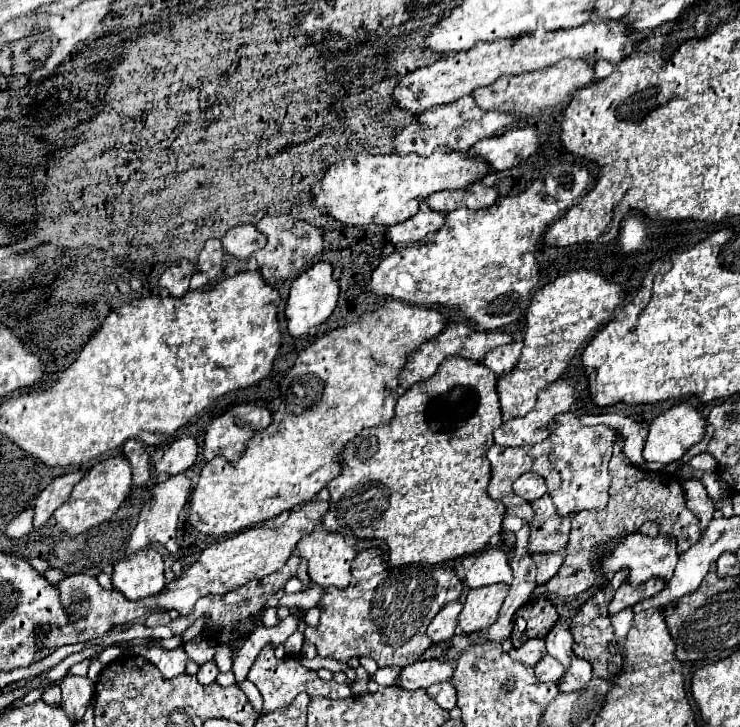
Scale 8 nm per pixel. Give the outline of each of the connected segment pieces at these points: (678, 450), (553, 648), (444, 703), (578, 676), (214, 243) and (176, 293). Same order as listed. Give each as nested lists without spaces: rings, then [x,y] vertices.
[[[679,403],[673,405],[671,409],[667,409],[665,413],[661,413],[657,419],[653,419],[651,427],[649,427],[649,435],[645,441],[645,449],[643,449],[643,457],[647,461],[657,461],[663,465],[669,465],[677,459],[683,457],[683,453],[687,449],[691,449],[695,443],[699,443],[705,437],[705,429],[707,429],[707,419],[701,415],[699,409],[691,407],[689,403]]]
[[[557,623],[549,635],[545,637],[545,643],[547,643],[547,653],[551,653],[555,659],[559,659],[563,663],[563,667],[567,669],[569,667],[569,657],[573,655],[571,651],[571,645],[573,645],[573,637],[571,637],[571,631],[569,631],[569,625],[561,625]]]
[[[439,683],[439,685],[431,685],[427,689],[427,695],[431,695],[431,699],[445,711],[451,711],[457,703],[457,697],[455,697],[455,689],[451,687],[451,683]]]
[[[573,657],[571,667],[569,667],[567,673],[563,675],[559,689],[561,689],[561,693],[577,691],[577,689],[585,687],[585,683],[587,683],[591,677],[593,677],[591,665],[589,665],[585,659],[577,659],[577,657]]]
[[[209,239],[199,253],[199,259],[197,259],[199,271],[207,273],[209,279],[215,279],[219,275],[219,271],[223,269],[223,255],[225,253],[223,253],[221,241],[219,239]]]
[[[179,261],[175,265],[171,265],[159,279],[159,285],[169,289],[169,293],[173,297],[183,297],[189,289],[189,279],[193,275],[195,267],[189,261]]]

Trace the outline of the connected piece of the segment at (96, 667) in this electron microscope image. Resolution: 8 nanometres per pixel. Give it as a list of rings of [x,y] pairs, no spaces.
[[[91,659],[91,665],[89,665],[89,677],[93,679],[93,698],[91,700],[91,704],[94,706],[95,704],[95,685],[97,684],[97,681],[99,681],[99,673],[103,670],[103,665],[96,659]]]

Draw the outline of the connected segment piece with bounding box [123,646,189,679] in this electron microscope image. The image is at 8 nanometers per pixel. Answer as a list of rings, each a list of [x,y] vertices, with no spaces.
[[[143,646],[128,647],[124,650],[124,655],[143,655],[145,659],[149,659],[163,675],[163,679],[173,679],[181,673],[185,673],[185,665],[189,661],[189,655],[185,653],[183,647],[177,649],[161,649],[161,647],[151,647],[151,649],[143,649]]]

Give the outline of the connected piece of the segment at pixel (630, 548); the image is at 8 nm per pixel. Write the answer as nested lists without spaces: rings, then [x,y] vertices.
[[[631,533],[631,535],[625,535],[619,541],[619,545],[615,549],[611,549],[611,553],[603,553],[601,565],[603,565],[605,573],[615,573],[615,571],[627,567],[631,585],[641,585],[641,583],[649,581],[651,577],[669,581],[673,577],[673,569],[675,569],[675,563],[677,563],[675,547],[677,547],[677,543],[675,543],[673,537],[665,537],[665,535],[649,537],[649,535],[643,535],[643,533]]]

